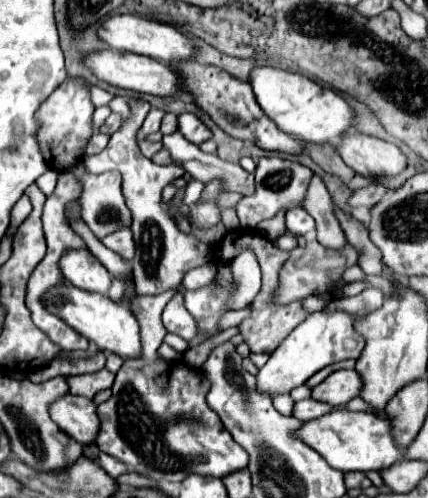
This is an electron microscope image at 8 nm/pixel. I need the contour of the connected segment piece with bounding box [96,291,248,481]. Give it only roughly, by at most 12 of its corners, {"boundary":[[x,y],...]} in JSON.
{"boundary":[[174,291],[122,297],[142,355],[98,405],[98,449],[156,481],[248,465],[186,361],[160,359]]}

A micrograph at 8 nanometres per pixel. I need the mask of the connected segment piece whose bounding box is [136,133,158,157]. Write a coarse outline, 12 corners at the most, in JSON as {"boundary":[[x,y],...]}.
{"boundary":[[142,133],[136,141],[146,157],[158,151],[158,143],[150,143]]}

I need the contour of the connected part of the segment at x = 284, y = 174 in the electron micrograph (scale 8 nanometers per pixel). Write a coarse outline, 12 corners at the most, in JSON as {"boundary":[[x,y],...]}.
{"boundary":[[260,157],[256,193],[236,205],[254,229],[280,207],[298,207],[312,171],[282,157]]}

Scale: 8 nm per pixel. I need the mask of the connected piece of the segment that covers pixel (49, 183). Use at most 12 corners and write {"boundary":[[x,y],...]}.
{"boundary":[[46,171],[36,179],[44,195],[52,195],[58,173]]}

